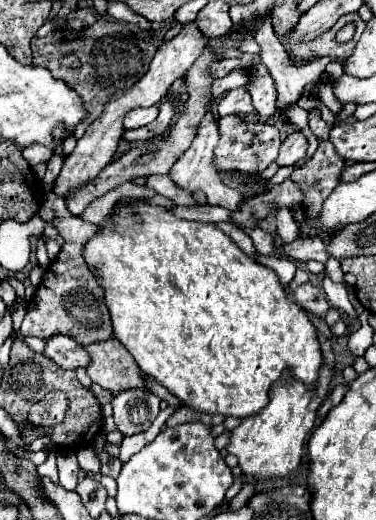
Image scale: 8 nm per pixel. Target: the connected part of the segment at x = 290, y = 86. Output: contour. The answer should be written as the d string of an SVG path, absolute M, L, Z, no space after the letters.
M256 16L256 18L250 22L248 30L250 30L250 34L254 36L254 40L256 40L258 46L260 46L260 62L268 68L268 72L270 72L270 76L272 76L272 80L274 80L274 86L276 86L276 92L278 92L276 106L278 106L278 110L286 116L286 110L288 110L290 106L294 106L294 104L302 98L304 86L310 84L310 82L320 80L322 72L324 72L326 66L332 62L332 58L320 58L320 60L316 60L316 62L308 62L308 66L306 66L306 64L292 64L290 58L288 58L288 54L284 54L284 48L282 48L282 44L280 44L280 40L276 38L268 16Z

